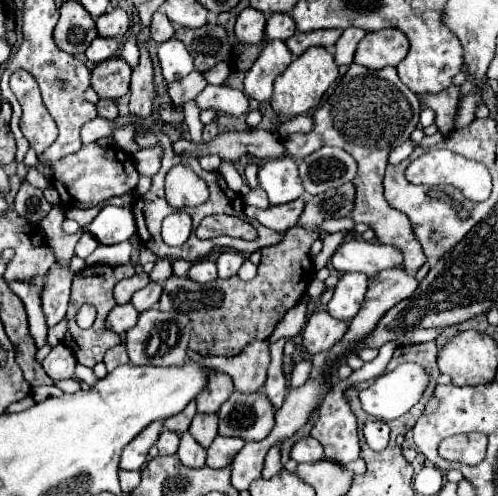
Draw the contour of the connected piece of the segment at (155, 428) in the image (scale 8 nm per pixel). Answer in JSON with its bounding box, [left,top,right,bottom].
[120,423,162,471]

